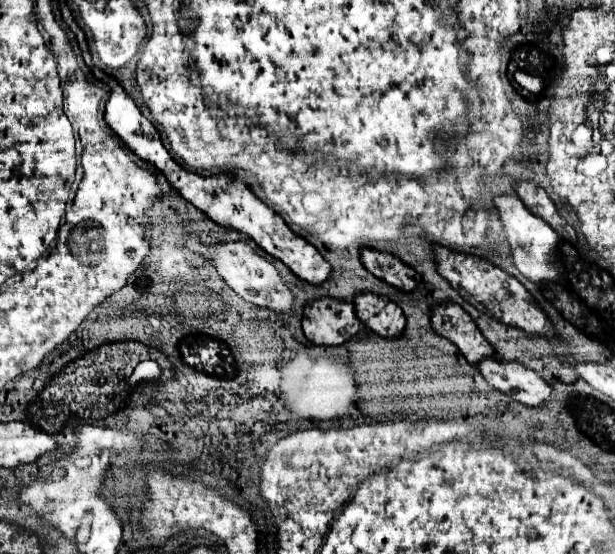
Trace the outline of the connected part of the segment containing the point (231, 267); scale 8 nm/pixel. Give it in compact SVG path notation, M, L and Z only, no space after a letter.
M185 235L185 245L189 251L201 255L203 259L207 259L217 273L221 275L221 279L237 293L241 295L245 301L257 305L257 307L267 307L273 309L277 313L289 313L291 305L293 305L293 293L289 291L289 287L283 283L283 279L279 277L277 269L261 255L255 253L255 249L247 243L241 241L229 241L229 243L217 243L213 247L203 245L201 239L197 235Z

